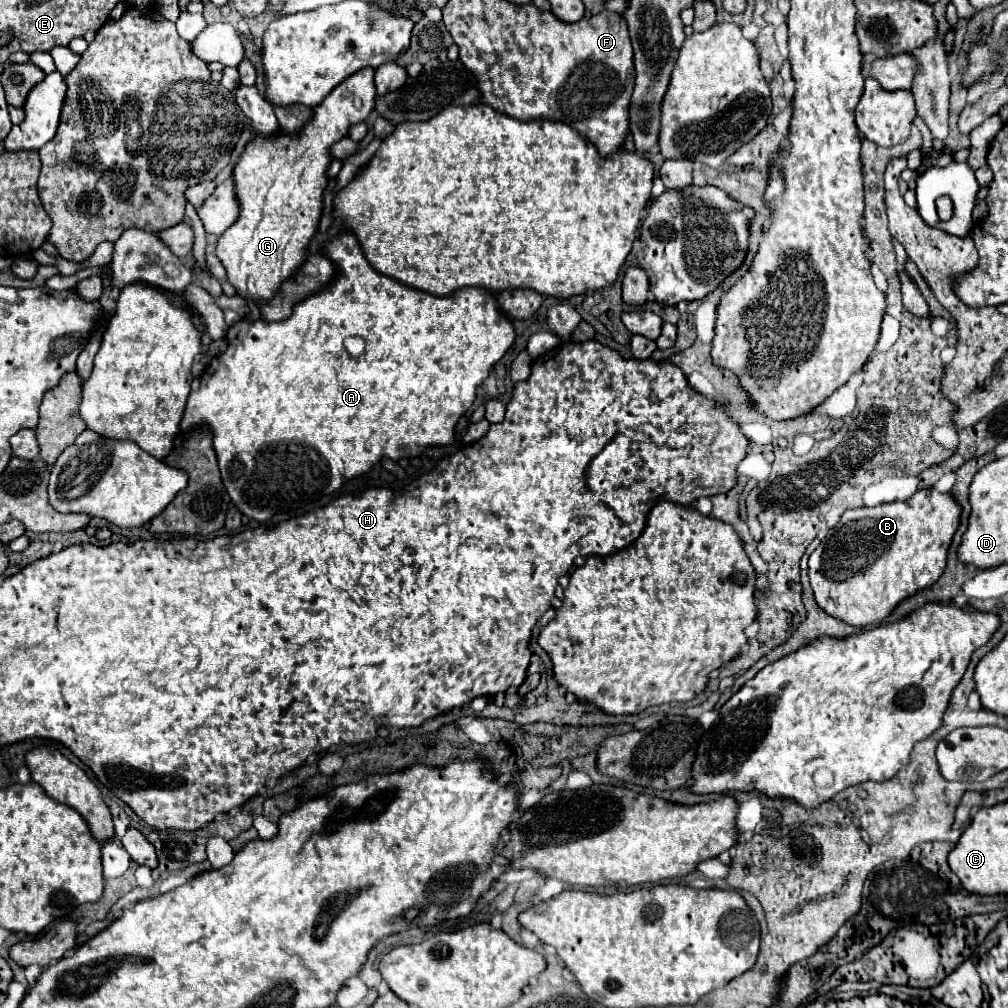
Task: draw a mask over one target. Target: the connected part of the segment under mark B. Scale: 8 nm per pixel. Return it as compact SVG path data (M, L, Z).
M936 488L918 490L914 496L902 502L846 510L840 522L828 532L828 536L820 542L808 560L810 584L818 606L822 606L830 616L840 618L852 626L882 622L900 600L932 586L942 576L950 542L960 526L960 516L962 506L954 494L938 492Z

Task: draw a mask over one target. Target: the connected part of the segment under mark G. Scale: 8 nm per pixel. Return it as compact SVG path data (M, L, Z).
M374 68L358 70L356 74L346 78L346 82L338 84L334 88L334 94L328 94L322 106L314 108L316 120L306 126L306 134L302 134L302 138L290 138L290 134L282 132L278 138L254 138L246 144L246 150L232 174L236 180L236 194L242 204L242 214L238 216L238 222L234 222L234 226L230 226L218 238L216 244L216 256L228 272L228 282L236 286L242 298L270 300L274 296L274 290L278 290L286 276L290 276L304 262L304 252L320 222L322 194L328 184L326 170L332 160L330 146L346 136L350 124L364 122L370 116L374 108L374 98Z

